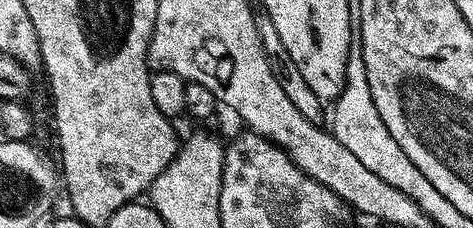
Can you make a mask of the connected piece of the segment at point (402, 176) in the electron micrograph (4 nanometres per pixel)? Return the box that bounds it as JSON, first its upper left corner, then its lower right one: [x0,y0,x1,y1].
[332,28,427,189]

